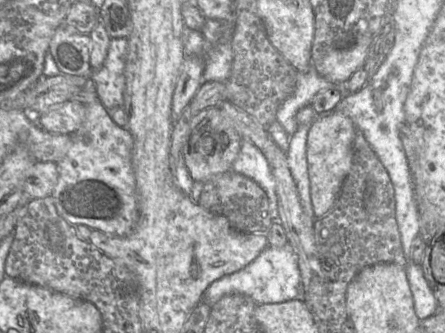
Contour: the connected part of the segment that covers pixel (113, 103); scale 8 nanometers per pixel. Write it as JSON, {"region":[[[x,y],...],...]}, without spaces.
{"region":[[[111,38],[104,63],[88,75],[95,85],[97,96],[107,109],[123,107],[127,52],[127,38]]]}

